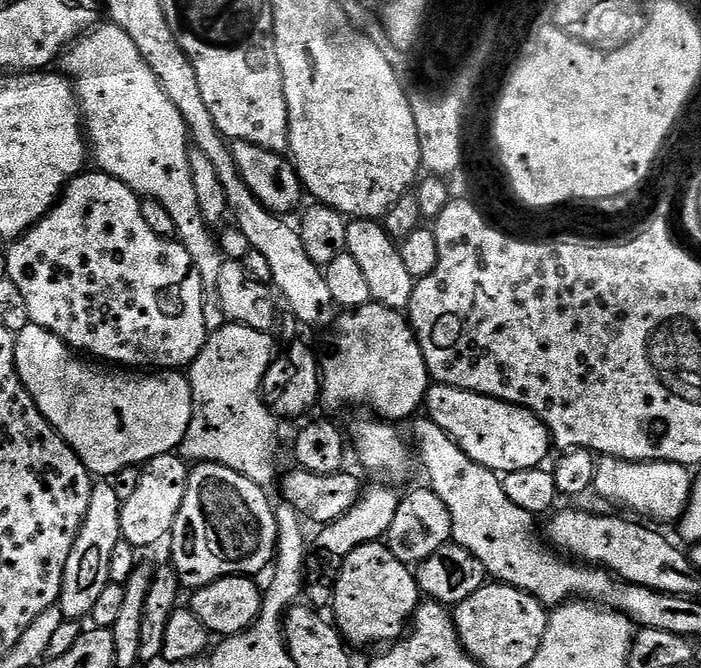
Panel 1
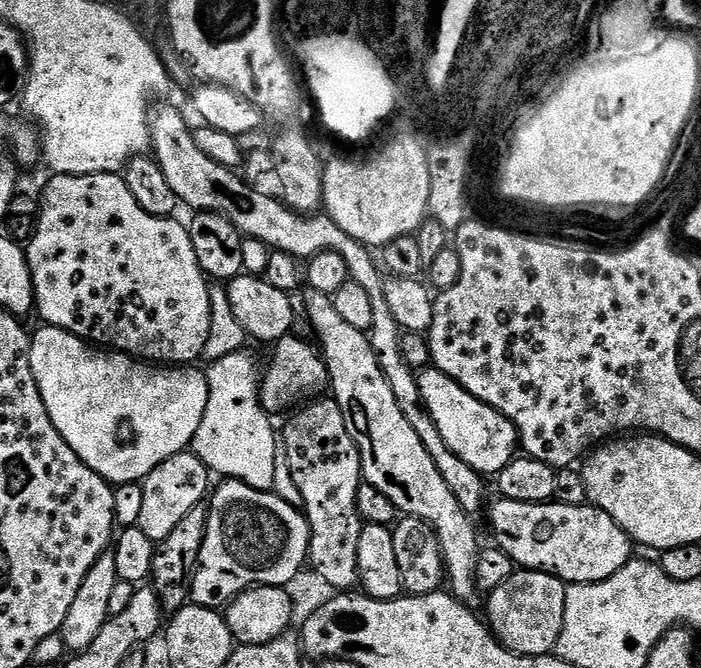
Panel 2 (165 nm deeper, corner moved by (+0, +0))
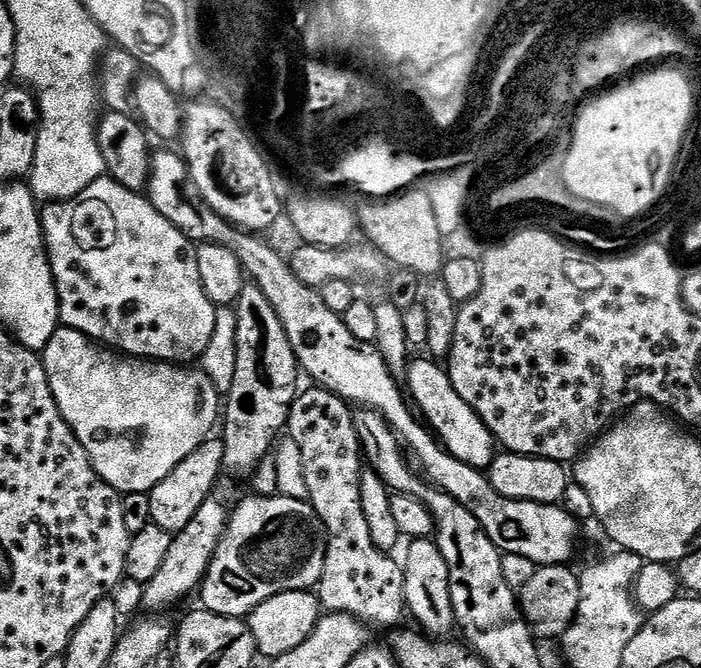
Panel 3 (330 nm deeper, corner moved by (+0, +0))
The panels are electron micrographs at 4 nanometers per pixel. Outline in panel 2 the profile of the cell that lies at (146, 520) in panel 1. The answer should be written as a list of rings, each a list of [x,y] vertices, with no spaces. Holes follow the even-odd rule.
[[[185,450],[174,454],[170,458],[166,458],[166,462],[162,462],[150,475],[144,477],[142,483],[142,515],[138,517],[136,527],[142,530],[142,534],[146,534],[146,538],[154,541],[162,541],[170,538],[171,532],[178,526],[178,522],[182,522],[182,518],[186,518],[186,514],[190,514],[190,510],[194,510],[194,506],[205,503],[206,497],[210,492],[210,484],[208,488],[208,479],[210,473],[201,460],[196,457],[196,453],[191,450]]]

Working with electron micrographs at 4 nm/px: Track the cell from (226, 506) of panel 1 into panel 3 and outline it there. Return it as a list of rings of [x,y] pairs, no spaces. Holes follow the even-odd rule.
[[[249,494],[240,505],[231,509],[228,517],[228,525],[222,534],[222,542],[218,542],[218,550],[214,550],[214,558],[210,562],[210,566],[204,575],[204,582],[198,589],[198,597],[202,603],[203,611],[213,612],[214,614],[222,614],[223,616],[239,616],[247,618],[256,607],[262,602],[266,602],[266,598],[274,598],[274,594],[282,594],[283,592],[306,592],[315,589],[322,578],[322,566],[324,565],[324,555],[328,549],[328,542],[324,530],[324,522],[318,518],[318,514],[312,509],[307,499],[297,498],[294,496],[258,496]]]

